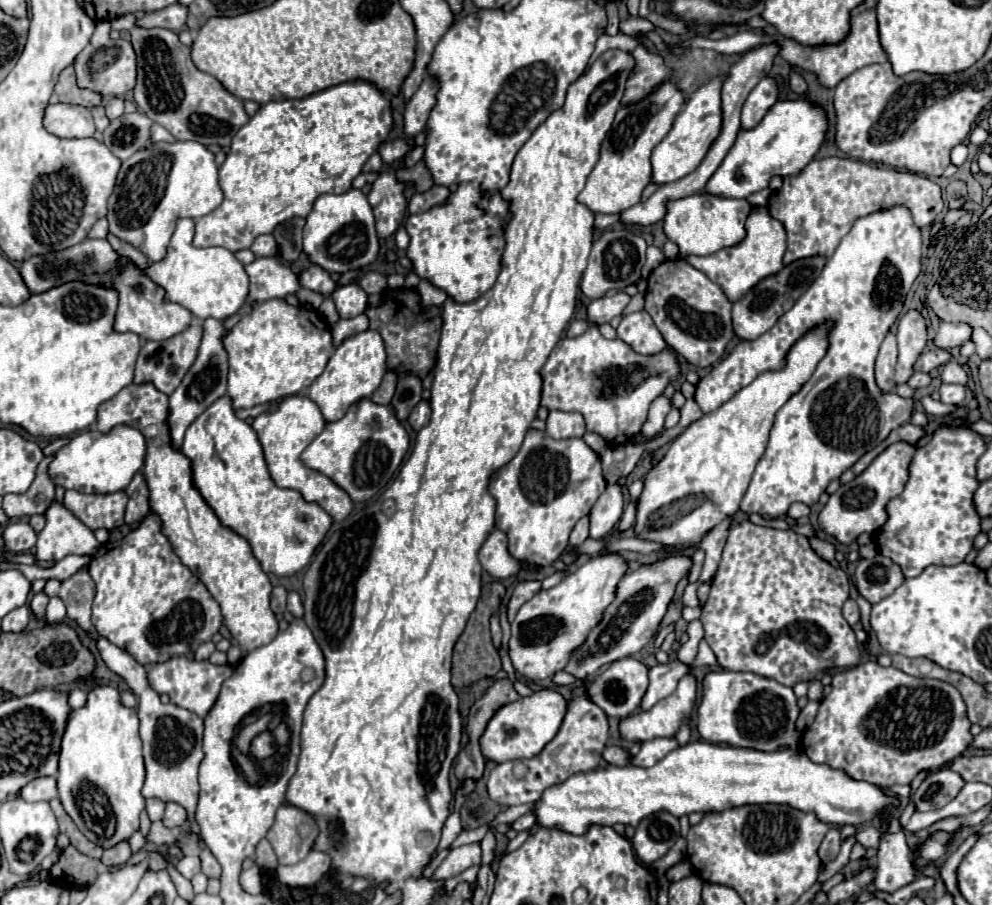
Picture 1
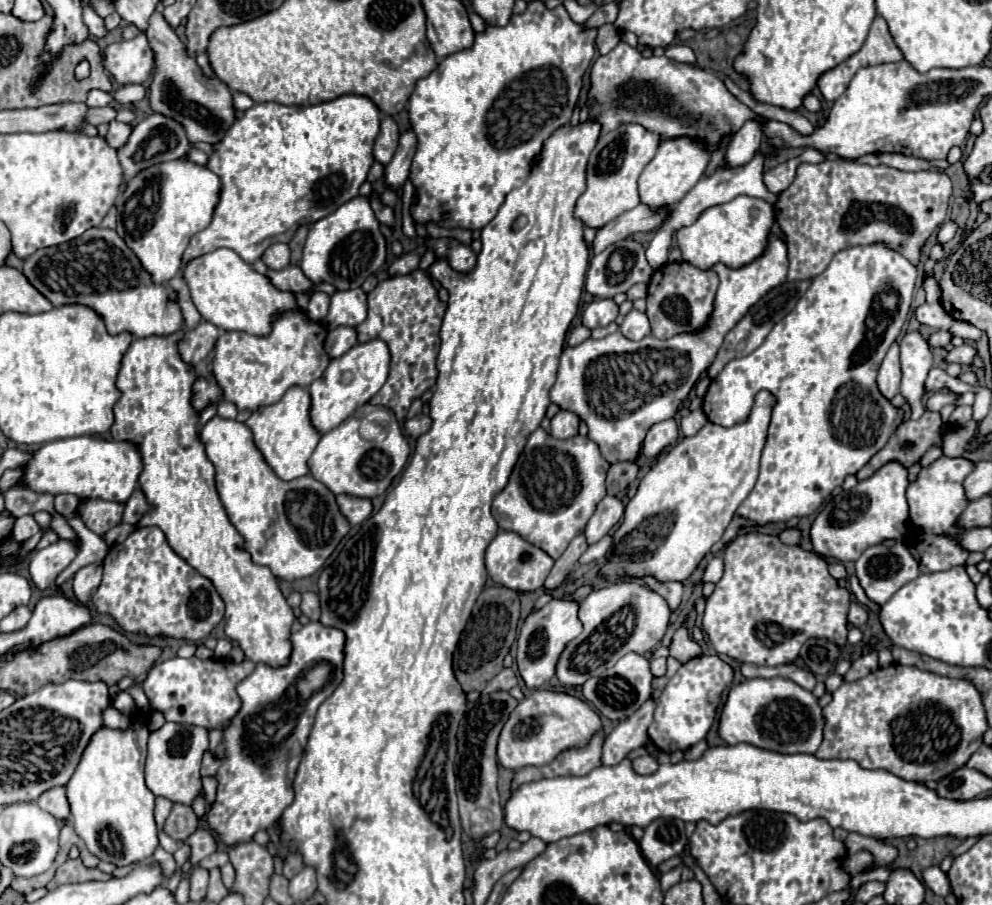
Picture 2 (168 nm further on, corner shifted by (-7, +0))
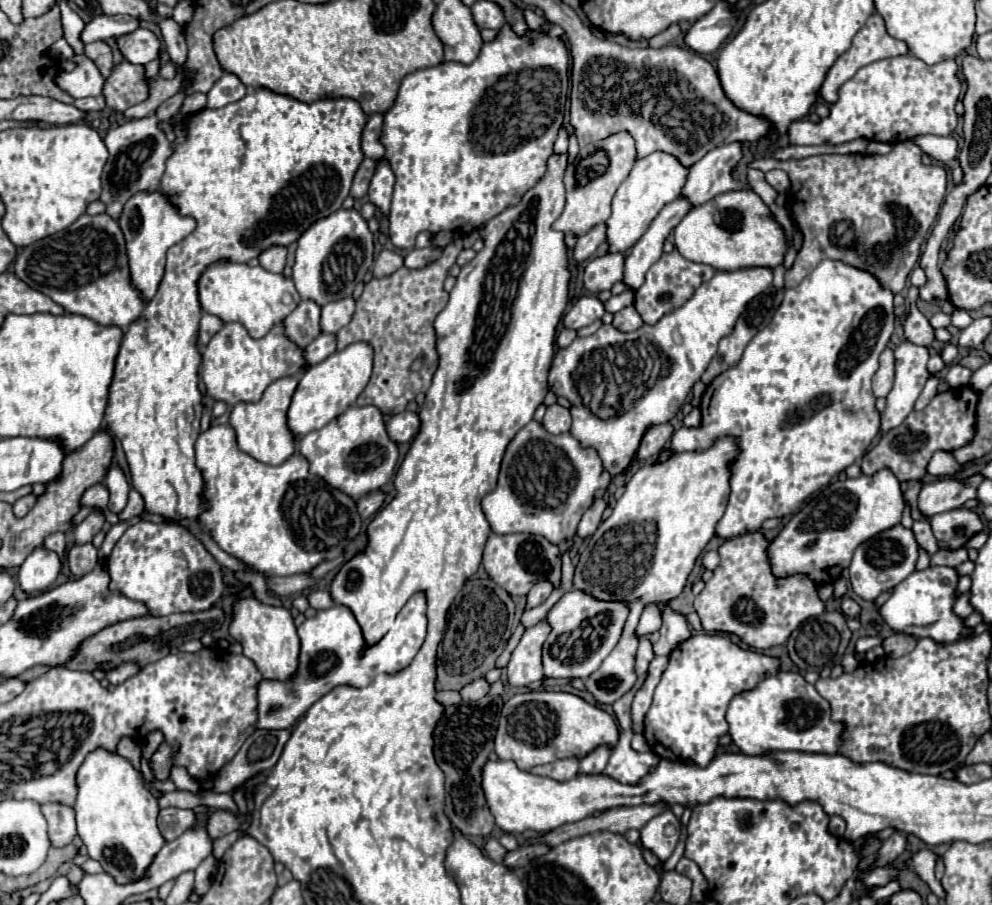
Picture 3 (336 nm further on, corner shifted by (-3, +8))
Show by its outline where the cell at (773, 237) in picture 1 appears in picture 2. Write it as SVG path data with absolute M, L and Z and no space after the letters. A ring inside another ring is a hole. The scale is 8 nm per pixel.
M770 235L770 245L758 261L752 261L742 269L716 265L714 271L720 277L720 287L714 297L714 311L710 313L704 329L678 333L670 339L648 335L642 341L630 341L616 331L604 339L586 339L582 345L566 347L562 351L558 377L550 389L550 401L560 409L576 413L588 425L588 439L600 447L610 465L636 461L648 429L678 413L700 375L712 365L724 335L734 329L746 311L772 287L786 281L786 243L776 235ZM606 391L616 401L606 401Z

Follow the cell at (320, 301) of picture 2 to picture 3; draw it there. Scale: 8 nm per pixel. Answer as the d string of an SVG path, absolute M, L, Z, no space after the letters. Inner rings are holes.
M300 301L300 305L284 319L286 335L298 345L306 347L320 335L320 305L314 301Z

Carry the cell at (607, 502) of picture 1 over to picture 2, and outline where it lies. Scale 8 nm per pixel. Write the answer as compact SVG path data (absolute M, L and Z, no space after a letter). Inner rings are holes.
M606 495L600 503L598 503L598 509L596 513L590 517L586 529L584 529L584 535L586 535L586 541L588 545L592 543L598 543L606 533L610 533L622 519L622 513L624 513L624 505L618 497L612 497L612 495Z

